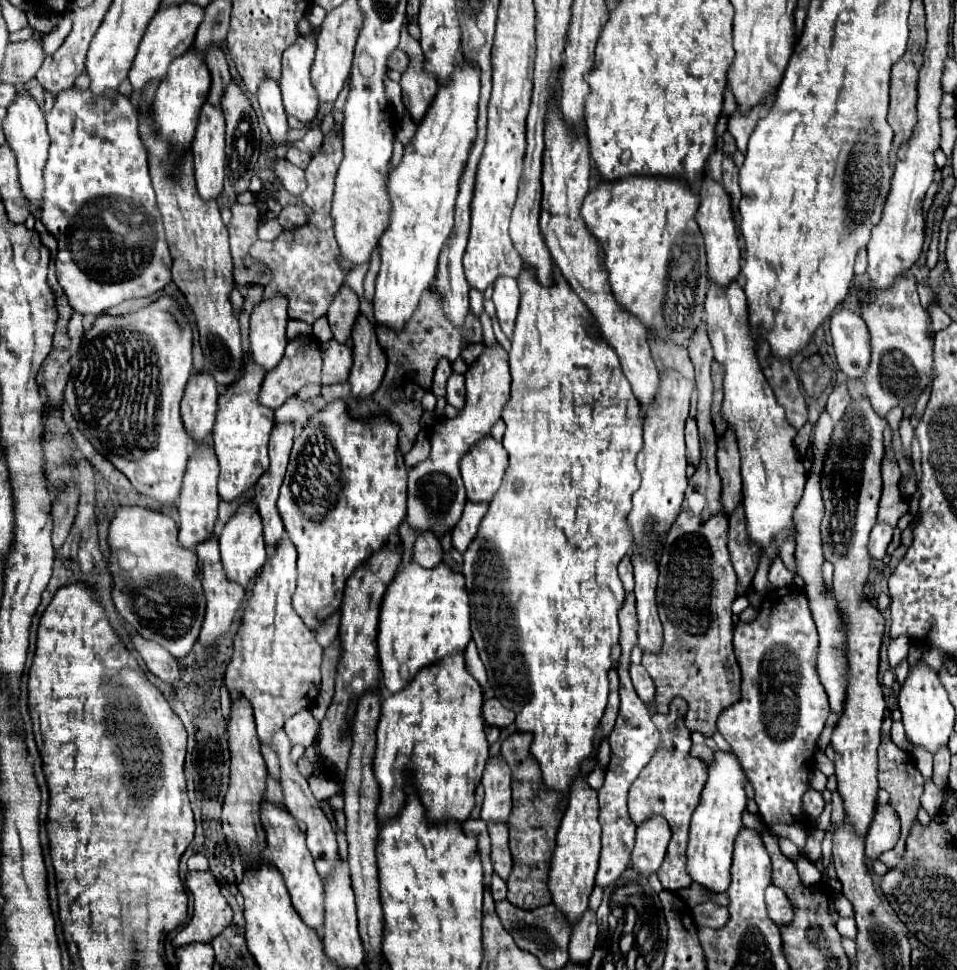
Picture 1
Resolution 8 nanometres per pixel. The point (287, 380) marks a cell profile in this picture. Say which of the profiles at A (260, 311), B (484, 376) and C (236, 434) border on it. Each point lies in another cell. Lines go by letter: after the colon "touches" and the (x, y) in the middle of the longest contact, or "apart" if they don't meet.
A: touches (281, 359)
B: apart
C: touches (258, 394)

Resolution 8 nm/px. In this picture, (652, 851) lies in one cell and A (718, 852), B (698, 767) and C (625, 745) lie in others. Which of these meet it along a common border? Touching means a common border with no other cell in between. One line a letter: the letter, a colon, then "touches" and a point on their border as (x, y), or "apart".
A: apart
B: touches (669, 839)
C: touches (633, 846)

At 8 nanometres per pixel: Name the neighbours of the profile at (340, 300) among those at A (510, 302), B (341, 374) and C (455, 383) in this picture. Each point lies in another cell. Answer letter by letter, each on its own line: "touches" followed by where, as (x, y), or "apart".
A: apart
B: touches (338, 342)
C: apart

